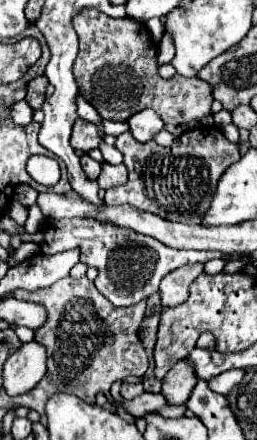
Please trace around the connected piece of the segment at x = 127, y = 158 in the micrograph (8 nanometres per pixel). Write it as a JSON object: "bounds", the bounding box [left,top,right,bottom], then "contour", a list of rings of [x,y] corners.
{"bounds":[104,127,240,225],"contour":[[[198,127],[194,131],[186,131],[182,133],[178,143],[180,143],[180,153],[184,157],[154,157],[158,165],[152,165],[150,141],[136,143],[130,131],[118,135],[114,145],[124,155],[124,165],[128,167],[128,183],[108,189],[104,203],[106,205],[130,203],[140,211],[162,215],[166,219],[180,223],[198,225],[210,207],[220,175],[226,171],[226,167],[230,167],[240,159],[240,153],[238,153],[238,145],[230,143],[218,127]]]}

